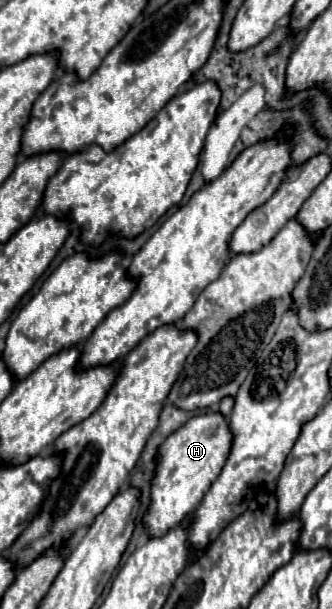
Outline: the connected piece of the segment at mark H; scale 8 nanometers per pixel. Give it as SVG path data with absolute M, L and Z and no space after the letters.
M202 413L192 417L186 425L182 425L176 433L172 433L158 451L158 467L152 479L152 497L150 507L144 517L146 529L150 535L162 535L168 529L176 527L186 515L190 515L206 491L220 475L230 449L234 435L230 431L230 423L222 413Z

